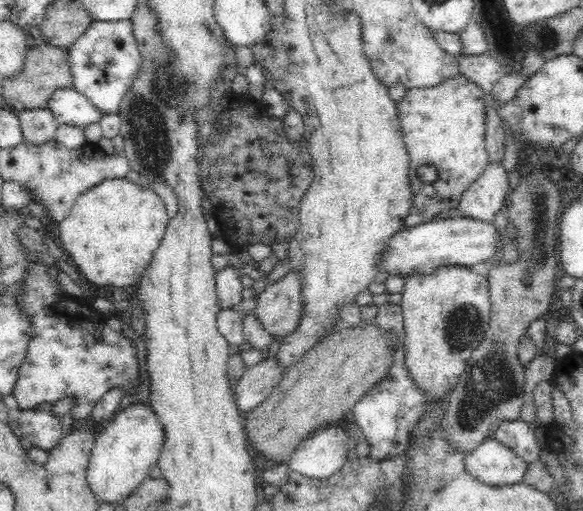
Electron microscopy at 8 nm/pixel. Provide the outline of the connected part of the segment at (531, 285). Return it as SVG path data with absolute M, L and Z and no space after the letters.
M542 170L538 174L526 174L520 179L517 188L506 196L506 214L508 214L509 222L516 226L518 240L515 246L520 253L520 258L512 264L503 264L497 260L491 266L490 273L487 275L490 282L490 326L480 344L474 349L474 354L467 361L467 367L458 376L458 382L448 392L447 406L439 422L444 439L450 443L450 447L464 453L464 456L474 452L475 448L484 442L484 439L491 436L497 424L502 421L516 420L520 416L522 404L524 404L525 367L518 355L518 342L530 323L548 310L552 302L552 295L557 289L560 196L557 185L548 176L545 176Z

